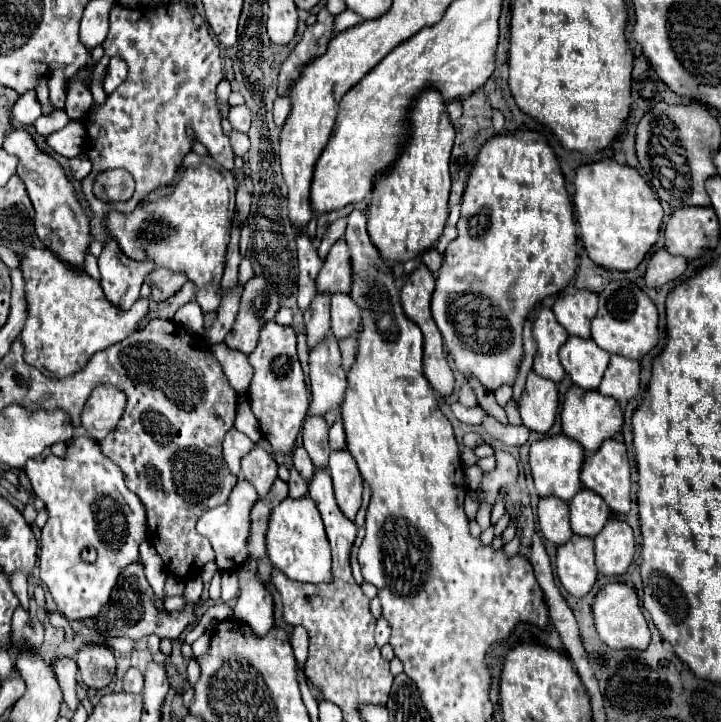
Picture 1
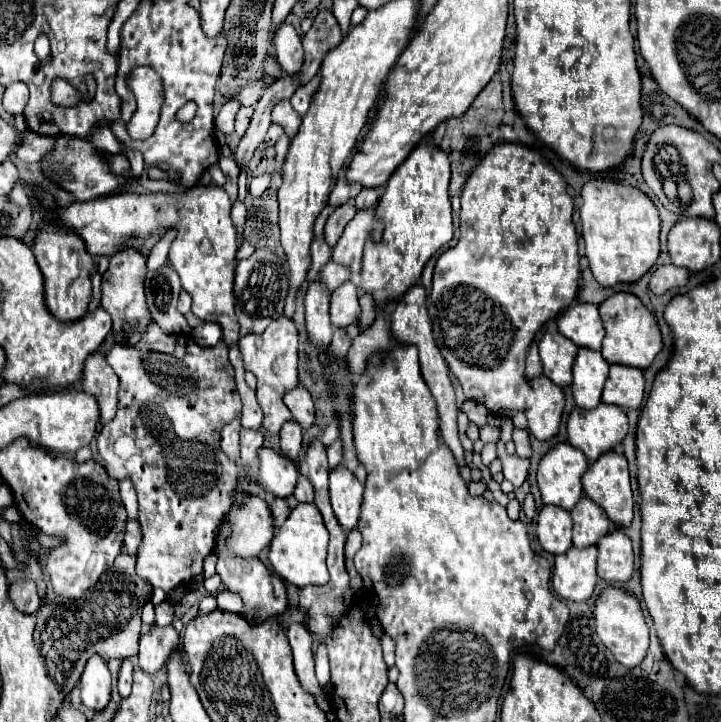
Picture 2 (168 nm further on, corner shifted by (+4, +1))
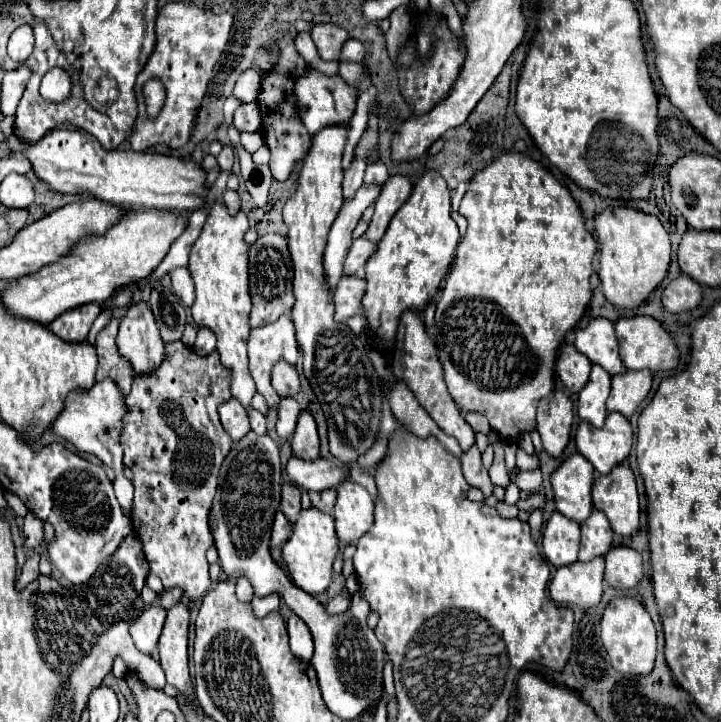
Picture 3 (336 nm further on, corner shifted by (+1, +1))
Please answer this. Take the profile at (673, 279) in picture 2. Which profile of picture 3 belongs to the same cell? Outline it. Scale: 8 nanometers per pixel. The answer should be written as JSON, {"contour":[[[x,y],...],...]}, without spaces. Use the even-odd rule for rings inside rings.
{"contour":[[[681,275],[679,279],[671,281],[663,291],[663,307],[669,313],[685,313],[693,311],[703,299],[701,285],[695,283],[691,277]]]}

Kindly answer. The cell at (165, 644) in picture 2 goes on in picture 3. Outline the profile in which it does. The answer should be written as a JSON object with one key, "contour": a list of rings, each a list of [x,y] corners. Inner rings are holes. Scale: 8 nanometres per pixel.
{"contour":[[[151,603],[147,605],[141,615],[129,625],[129,633],[135,641],[135,645],[153,655],[157,649],[157,641],[161,635],[161,627],[165,623],[165,609],[159,603]]]}

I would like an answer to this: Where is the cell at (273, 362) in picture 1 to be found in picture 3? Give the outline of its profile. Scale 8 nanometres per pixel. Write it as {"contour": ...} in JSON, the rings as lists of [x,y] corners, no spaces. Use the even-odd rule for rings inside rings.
{"contour":[[[289,315],[279,317],[275,323],[251,329],[251,337],[249,337],[249,371],[251,371],[253,381],[257,383],[257,391],[265,397],[265,401],[267,401],[267,405],[271,409],[277,409],[277,405],[279,405],[279,395],[271,387],[271,369],[277,363],[277,359],[285,359],[287,363],[295,365],[297,357],[299,357],[299,345],[295,341],[295,327],[293,327],[293,319]]]}

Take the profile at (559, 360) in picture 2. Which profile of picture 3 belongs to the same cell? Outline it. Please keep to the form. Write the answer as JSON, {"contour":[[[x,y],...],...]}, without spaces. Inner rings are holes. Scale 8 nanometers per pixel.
{"contour":[[[563,345],[559,349],[559,355],[557,355],[555,371],[557,371],[559,379],[563,381],[563,385],[571,393],[579,393],[589,379],[591,363],[573,345]]]}

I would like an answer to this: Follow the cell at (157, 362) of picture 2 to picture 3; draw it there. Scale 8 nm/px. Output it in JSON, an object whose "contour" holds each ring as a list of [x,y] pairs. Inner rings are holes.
{"contour":[[[181,341],[167,343],[167,357],[153,375],[135,377],[133,389],[127,395],[129,415],[125,417],[125,429],[121,433],[123,465],[133,473],[133,531],[143,543],[145,557],[155,575],[161,577],[165,587],[179,585],[187,591],[189,599],[205,595],[211,587],[209,563],[205,559],[207,549],[213,545],[213,535],[209,529],[209,511],[217,491],[217,475],[225,455],[231,449],[231,439],[225,433],[217,407],[231,397],[229,383],[231,373],[219,361],[217,351],[207,357],[199,357],[193,349],[185,347]]]}

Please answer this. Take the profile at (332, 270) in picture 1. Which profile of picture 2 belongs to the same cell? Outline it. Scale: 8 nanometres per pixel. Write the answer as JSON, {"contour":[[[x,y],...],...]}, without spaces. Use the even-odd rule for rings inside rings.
{"contour":[[[374,209],[370,211],[358,211],[356,217],[346,225],[342,237],[338,239],[336,247],[332,249],[332,259],[338,265],[344,265],[350,271],[350,281],[358,283],[360,271],[362,271],[362,251],[368,235],[374,235],[374,239],[380,239],[382,225],[374,217]]]}

